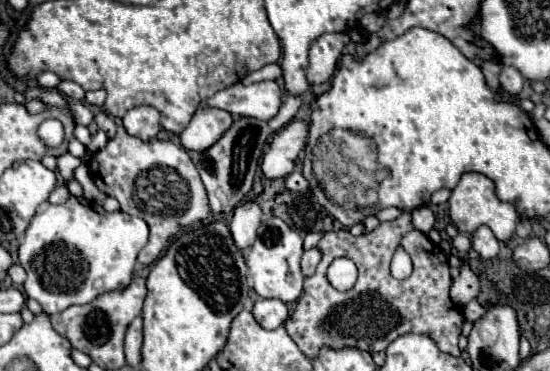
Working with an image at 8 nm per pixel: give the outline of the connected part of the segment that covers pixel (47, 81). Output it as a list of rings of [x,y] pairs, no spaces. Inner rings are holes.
[[[43,72],[39,78],[37,78],[37,84],[41,86],[41,88],[45,88],[45,90],[51,90],[51,88],[57,88],[57,84],[59,84],[61,80],[59,80],[59,76],[57,74],[53,74],[53,72]]]

